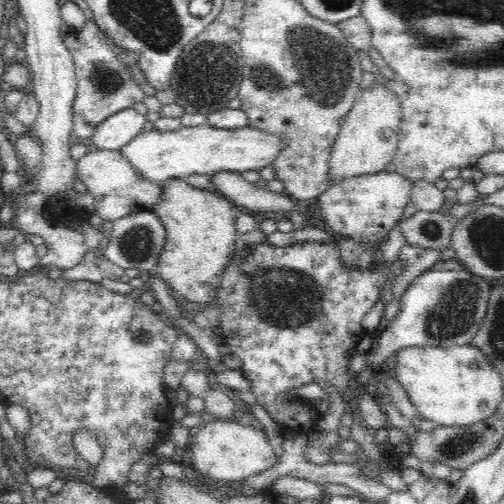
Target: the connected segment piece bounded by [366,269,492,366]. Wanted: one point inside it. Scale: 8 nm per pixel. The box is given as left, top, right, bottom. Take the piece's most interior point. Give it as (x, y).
(445, 308)

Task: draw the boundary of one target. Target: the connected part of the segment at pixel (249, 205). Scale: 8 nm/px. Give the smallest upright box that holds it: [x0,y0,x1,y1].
[210,172,309,212]

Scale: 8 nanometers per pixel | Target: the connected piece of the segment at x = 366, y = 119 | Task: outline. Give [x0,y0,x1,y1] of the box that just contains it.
[329,75,402,184]

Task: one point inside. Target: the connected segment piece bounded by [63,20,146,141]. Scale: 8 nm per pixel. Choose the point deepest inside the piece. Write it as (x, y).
(104, 85)

